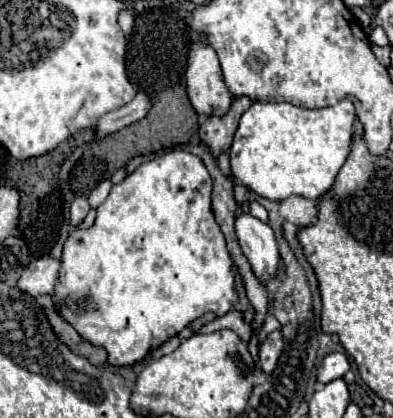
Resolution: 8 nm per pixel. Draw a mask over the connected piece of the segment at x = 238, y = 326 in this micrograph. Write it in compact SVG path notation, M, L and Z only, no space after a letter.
M230 310L230 312L228 312L228 314L224 314L222 318L212 320L210 324L202 326L202 330L200 330L200 332L208 334L208 332L224 330L224 328L228 328L228 330L236 332L236 334L238 334L246 344L248 344L248 342L250 342L250 338L252 338L252 328L250 328L250 324L246 324L246 322L244 322L242 312L238 312L238 310Z

